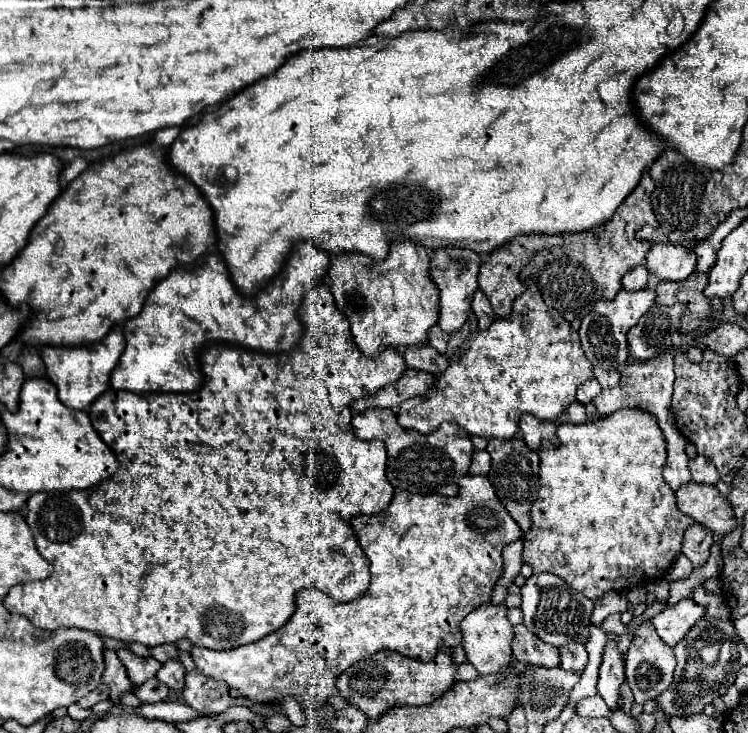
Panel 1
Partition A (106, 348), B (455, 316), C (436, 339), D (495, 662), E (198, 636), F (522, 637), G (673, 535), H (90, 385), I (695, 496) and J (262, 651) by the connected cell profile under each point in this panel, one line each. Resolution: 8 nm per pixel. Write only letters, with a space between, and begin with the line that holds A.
A H
B
C
D
E
F
G
I
J

